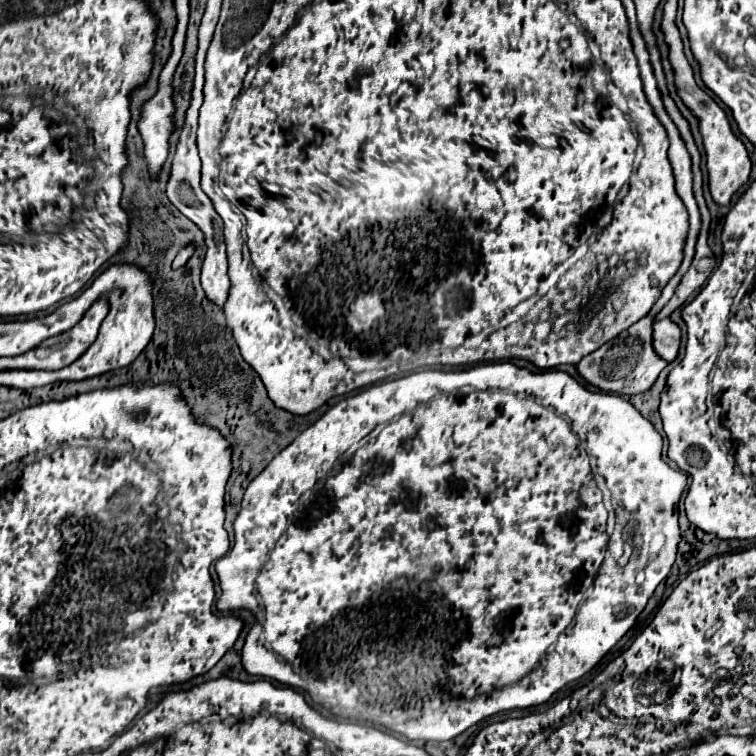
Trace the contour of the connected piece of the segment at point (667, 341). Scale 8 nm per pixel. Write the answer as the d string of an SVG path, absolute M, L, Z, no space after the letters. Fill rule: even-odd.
M670 318L658 320L654 324L656 352L660 352L660 356L664 356L664 360L672 362L676 358L678 348L680 348L680 338L682 338L682 332L680 332L678 324L674 324Z

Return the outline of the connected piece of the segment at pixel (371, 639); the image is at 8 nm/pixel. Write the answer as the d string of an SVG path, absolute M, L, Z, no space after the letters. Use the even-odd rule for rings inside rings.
M492 362L492 364L474 366L470 370L458 370L458 372L442 372L442 370L412 372L408 376L370 386L370 388L334 404L330 410L326 410L326 414L322 418L318 418L312 426L308 426L290 446L286 446L250 482L250 486L244 492L242 510L238 512L238 516L234 520L234 548L216 562L216 572L218 572L220 588L222 588L222 596L218 598L216 608L220 612L250 610L256 620L256 623L250 628L244 648L242 648L244 670L252 676L276 680L280 684L288 684L292 688L299 686L294 689L306 690L307 685L310 684L308 692L312 692L312 694L316 692L322 698L340 700L344 696L346 698L356 696L358 716L362 720L390 728L390 730L406 736L408 740L436 740L436 742L452 740L458 734L462 734L464 730L468 730L470 726L478 724L480 720L484 720L496 712L544 704L546 700L550 700L550 696L554 692L558 692L566 684L582 678L634 626L638 614L646 608L656 586L668 576L668 572L676 560L678 544L682 540L680 528L678 528L676 506L678 506L680 496L686 486L686 474L672 470L662 460L662 456L660 456L662 436L656 432L652 422L648 422L648 420L638 422L644 416L636 408L632 408L632 404L626 400L622 406L622 400L624 398L620 398L616 394L592 392L586 386L582 386L574 376L570 376L568 372L562 372L562 370L530 372L526 368L518 368L512 362ZM476 388L510 390L510 392L484 392L484 390L476 390ZM540 402L544 406L554 406L556 412L560 412L560 415L564 416L570 424L564 418L560 418L556 412L544 408ZM626 526L636 526L636 530L644 536L644 542L648 542L654 534L657 534L649 543L649 560L644 554L646 552L646 546L644 546L642 552L632 554L632 558L622 566L618 562L624 552L622 544L618 548L614 548L614 550L618 550L616 554L612 554L610 558L604 560L610 536L614 531L616 531L614 536L622 536L622 530Z

